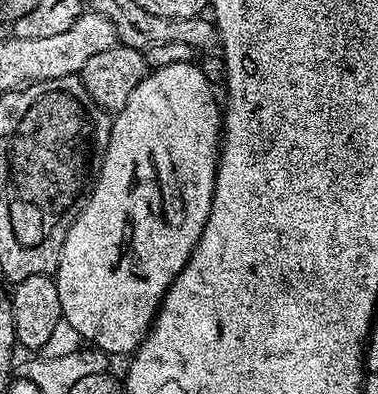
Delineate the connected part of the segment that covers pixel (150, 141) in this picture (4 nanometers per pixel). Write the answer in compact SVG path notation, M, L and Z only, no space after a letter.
M195 62L166 65L149 70L144 80L130 93L130 101L121 111L115 112L112 121L112 132L107 149L104 150L104 160L100 166L100 174L88 192L80 215L73 221L60 254L60 264L54 276L58 285L58 301L62 301L62 317L74 325L81 340L93 348L102 350L109 357L115 355L131 356L140 348L140 342L152 330L152 322L156 320L156 312L160 309L165 293L170 289L174 277L182 273L188 259L194 253L198 241L202 237L202 229L206 229L206 221L210 217L210 209L214 201L214 181L216 167L220 164L220 144L222 142L222 103L216 100L216 91L210 80L204 76L204 71L196 67Z

